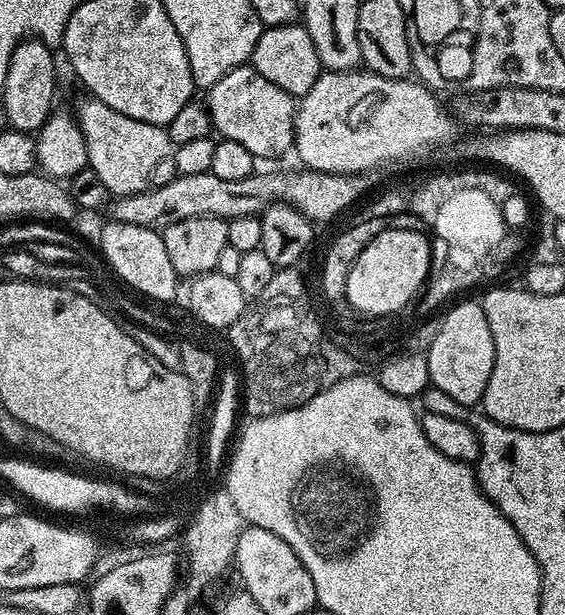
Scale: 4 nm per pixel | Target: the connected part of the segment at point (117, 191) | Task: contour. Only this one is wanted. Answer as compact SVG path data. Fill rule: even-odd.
M89 96L87 100L74 109L74 116L76 122L80 124L80 130L86 141L88 168L96 172L98 179L102 179L102 183L113 198L138 195L151 189L157 189L177 176L174 167L177 145L170 139L165 126L151 125L150 123L142 123L138 119L130 119L130 115L122 115L118 111L106 107L106 103L102 103L97 97Z

